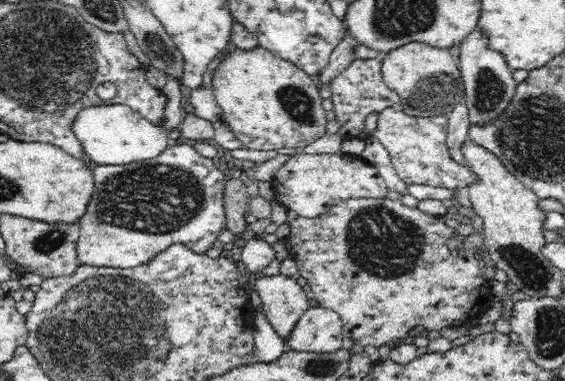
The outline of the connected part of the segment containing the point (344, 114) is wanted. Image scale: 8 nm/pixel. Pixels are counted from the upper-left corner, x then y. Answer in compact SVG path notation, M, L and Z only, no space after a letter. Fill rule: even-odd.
M381 58L354 59L332 80L329 88L332 92L331 101L335 120L338 122L340 139L365 140L364 122L370 114L379 115L384 108L399 108L402 99L386 86L381 73Z

